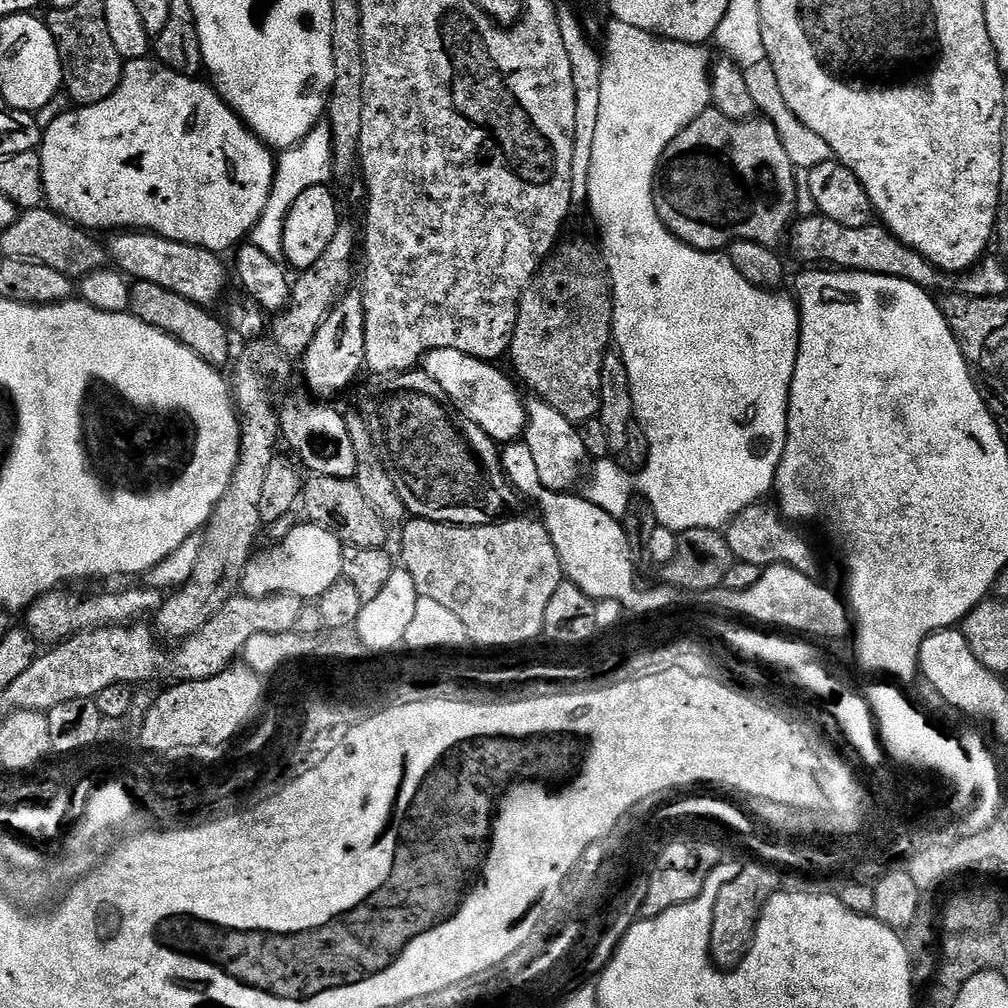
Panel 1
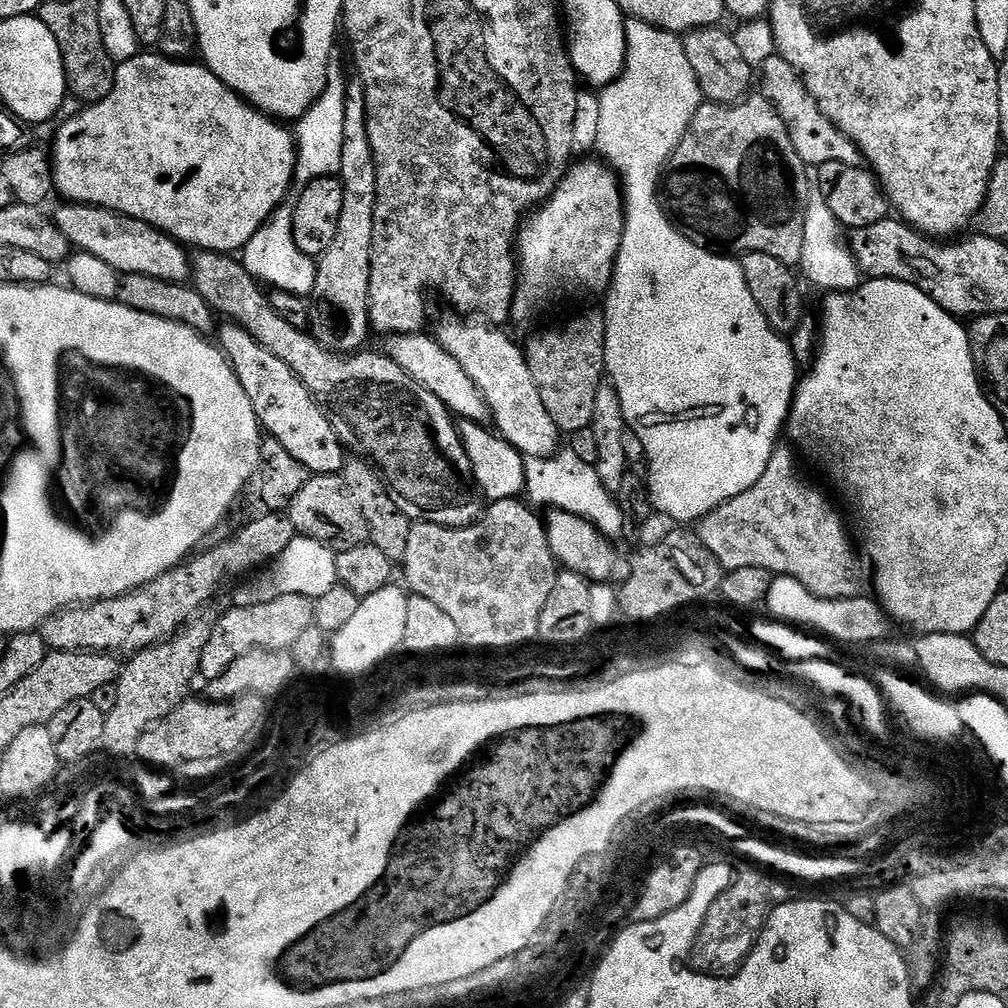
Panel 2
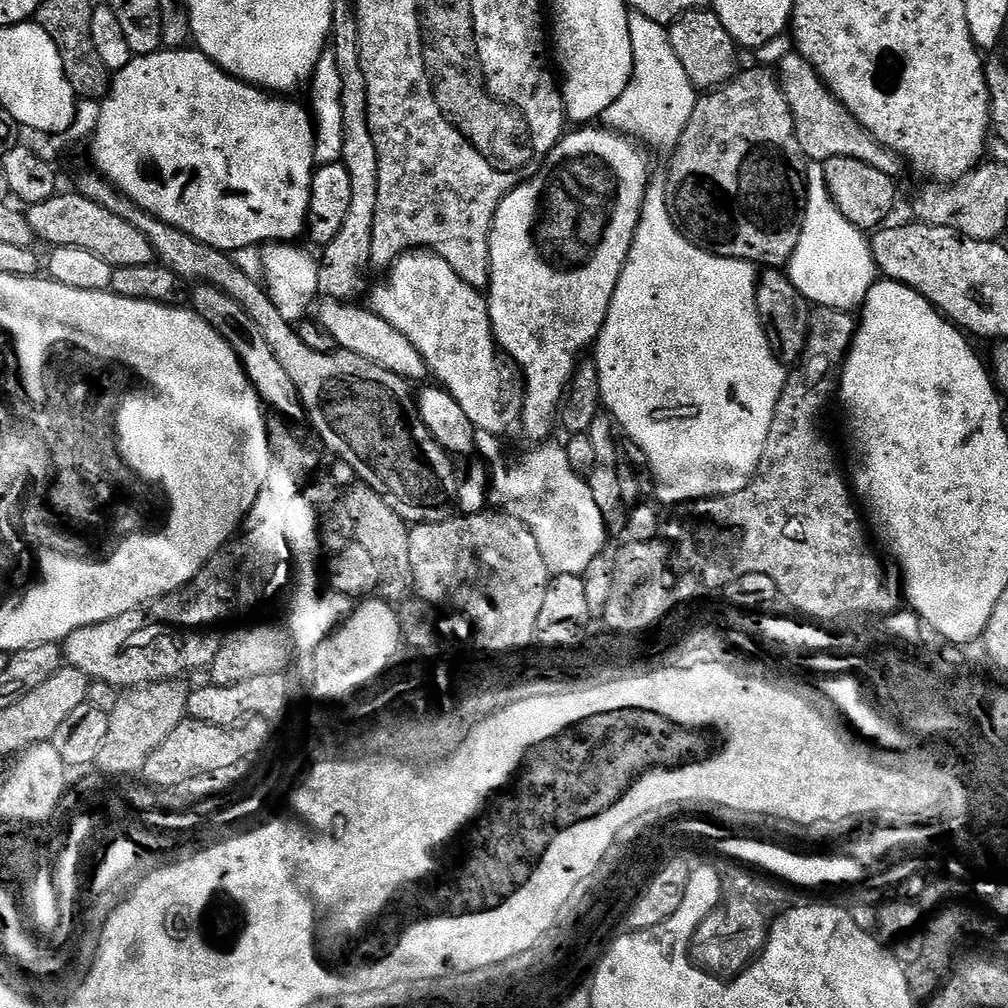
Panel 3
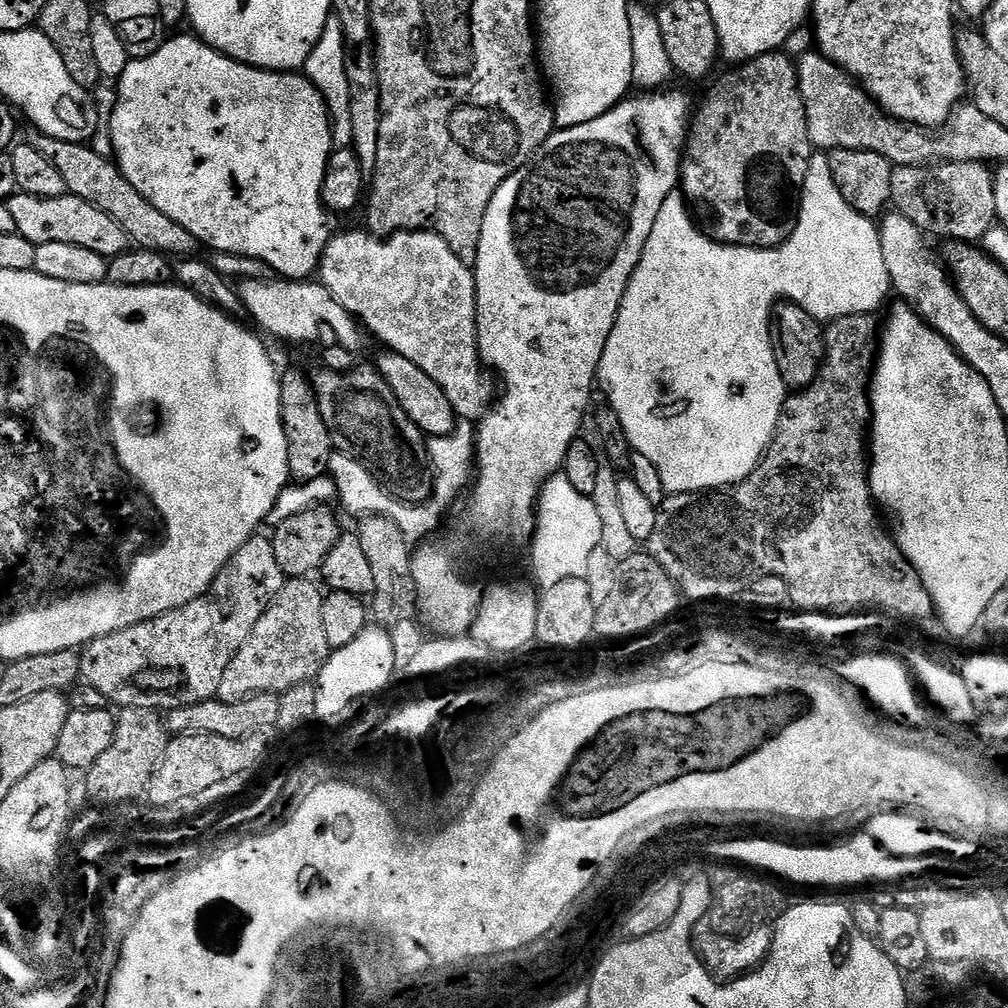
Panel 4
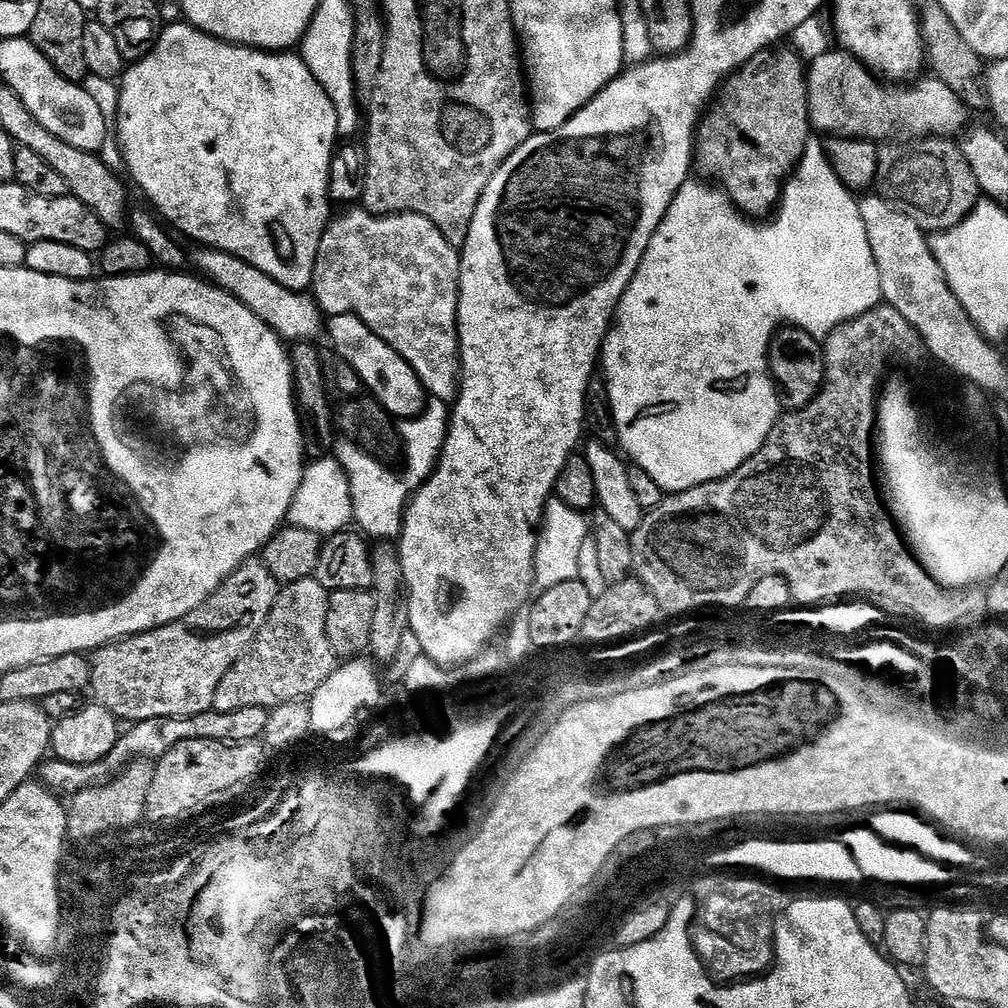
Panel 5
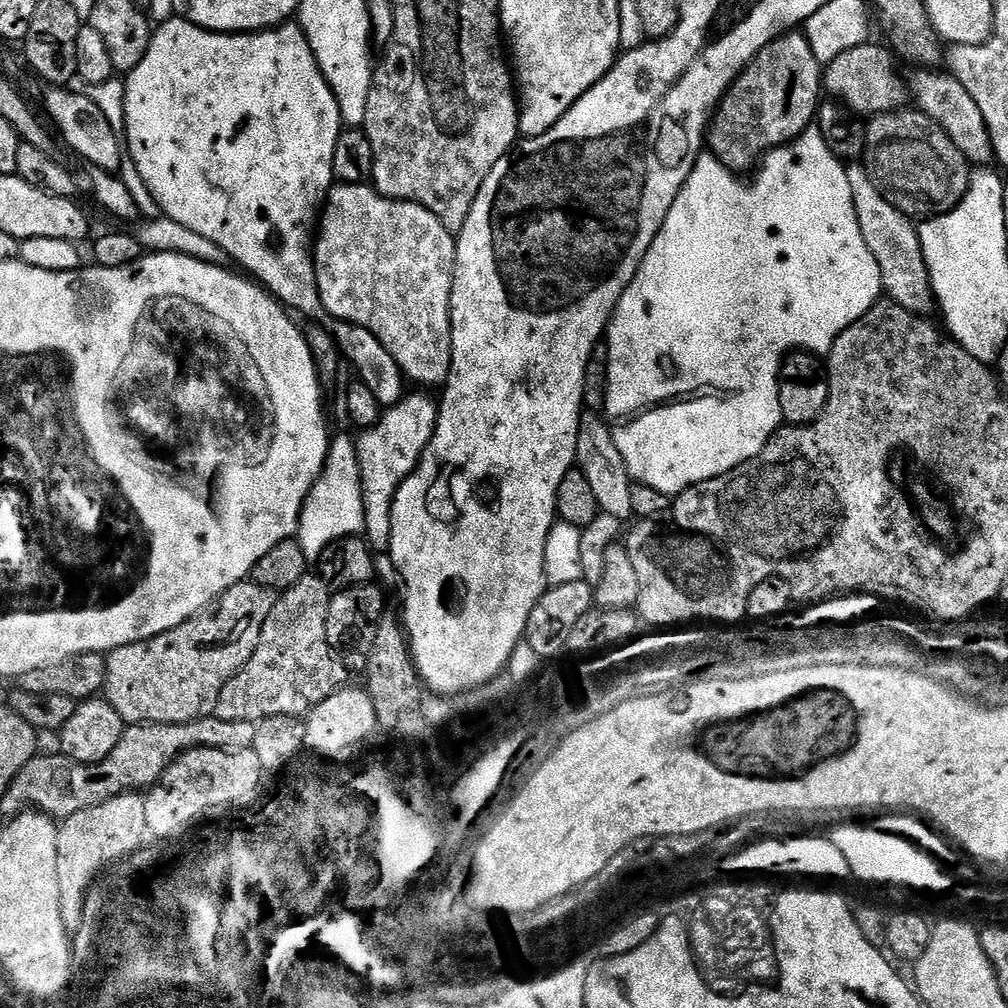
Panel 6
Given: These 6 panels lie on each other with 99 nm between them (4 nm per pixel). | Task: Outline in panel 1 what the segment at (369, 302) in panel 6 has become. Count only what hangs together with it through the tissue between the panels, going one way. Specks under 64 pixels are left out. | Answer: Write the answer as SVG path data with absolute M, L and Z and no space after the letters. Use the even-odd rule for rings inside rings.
M532 398L527 401L528 425L524 428L523 443L530 446L530 454L534 454L534 463L538 466L538 478L542 478L542 486L551 492L567 492L575 489L580 475L584 472L584 463L589 463L590 457L586 446L582 446L580 429L572 424L554 406Z

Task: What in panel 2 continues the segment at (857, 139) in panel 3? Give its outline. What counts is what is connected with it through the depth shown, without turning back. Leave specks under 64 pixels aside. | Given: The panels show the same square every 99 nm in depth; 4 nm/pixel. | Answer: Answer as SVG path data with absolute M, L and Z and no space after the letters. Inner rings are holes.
M779 54L766 58L758 72L758 84L764 87L761 88L762 94L786 122L790 138L804 164L819 166L826 162L842 162L846 166L861 166L865 163L859 146L834 121L826 118L826 114L822 114L818 102L804 84L804 77L786 62L786 58Z

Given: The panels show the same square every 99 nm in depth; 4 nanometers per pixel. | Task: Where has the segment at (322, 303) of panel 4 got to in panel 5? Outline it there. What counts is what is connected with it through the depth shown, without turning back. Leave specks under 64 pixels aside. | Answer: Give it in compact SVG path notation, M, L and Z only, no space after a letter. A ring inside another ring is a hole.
M200 246L191 253L191 263L197 266L196 269L202 273L215 287L229 292L238 302L242 302L252 311L255 316L262 318L264 322L285 342L299 342L301 340L312 340L316 335L321 335L322 309L311 295L295 292L270 278L262 270L250 266L242 258L238 258L229 252L223 252L217 248ZM205 272L205 273L204 273Z

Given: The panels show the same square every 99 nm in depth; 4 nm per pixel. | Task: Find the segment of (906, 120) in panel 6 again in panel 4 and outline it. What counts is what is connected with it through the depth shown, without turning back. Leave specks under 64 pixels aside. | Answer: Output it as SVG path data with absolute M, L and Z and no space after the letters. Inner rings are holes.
M950 162L926 168L896 168L892 174L891 207L910 218L910 222L914 222L914 226L918 226L929 237L949 236L947 239L952 242L981 241L996 220L993 173L984 168L987 167L983 163L974 162Z

